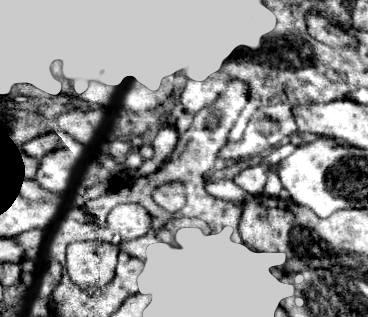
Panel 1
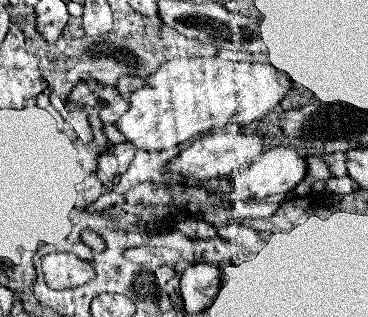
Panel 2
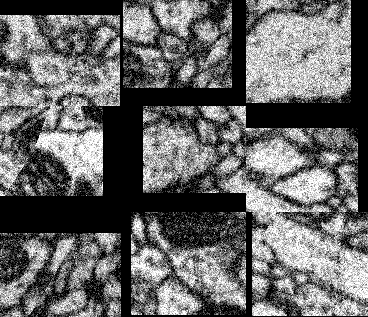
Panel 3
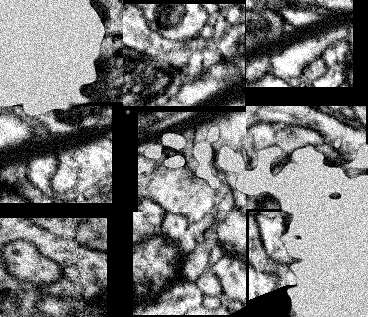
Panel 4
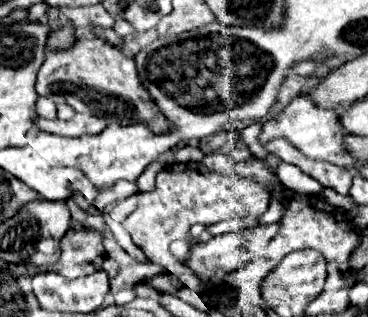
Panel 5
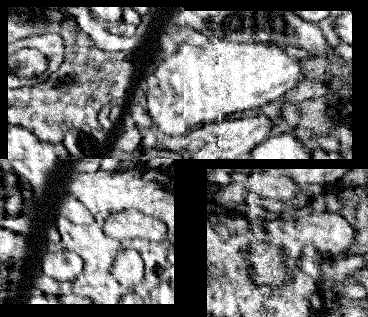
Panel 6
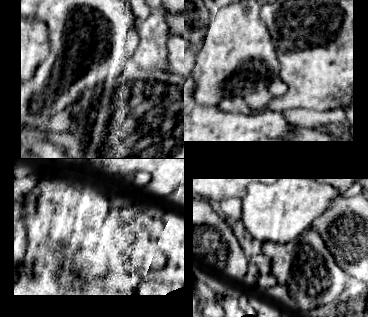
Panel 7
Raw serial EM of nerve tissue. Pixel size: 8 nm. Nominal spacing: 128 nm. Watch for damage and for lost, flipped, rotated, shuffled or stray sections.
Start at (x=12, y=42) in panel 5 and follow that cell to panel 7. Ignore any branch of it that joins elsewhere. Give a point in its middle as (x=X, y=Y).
(x=325, y=46)

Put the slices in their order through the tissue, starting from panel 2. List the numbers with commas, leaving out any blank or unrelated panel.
2, 6, 1, 3, 4, 5, 7

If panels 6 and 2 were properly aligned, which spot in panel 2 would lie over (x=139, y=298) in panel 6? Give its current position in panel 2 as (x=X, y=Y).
(x=130, y=306)

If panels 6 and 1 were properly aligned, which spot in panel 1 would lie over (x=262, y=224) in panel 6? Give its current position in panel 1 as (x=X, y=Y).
(x=93, y=225)

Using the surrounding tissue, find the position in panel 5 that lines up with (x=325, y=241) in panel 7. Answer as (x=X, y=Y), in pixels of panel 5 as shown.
(x=10, y=197)

